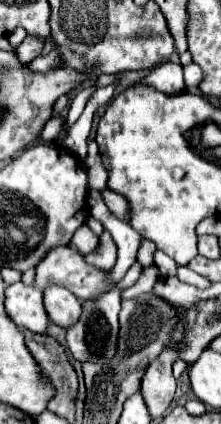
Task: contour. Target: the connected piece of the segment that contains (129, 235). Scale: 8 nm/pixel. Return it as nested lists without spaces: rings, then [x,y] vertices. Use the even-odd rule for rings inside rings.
[[[90,190],[88,192],[88,208],[94,214],[94,218],[98,218],[102,222],[102,226],[112,234],[116,246],[118,246],[118,262],[116,266],[110,270],[112,272],[112,280],[122,280],[126,270],[136,262],[136,252],[140,248],[142,236],[126,222],[118,220],[104,204],[100,190]]]

